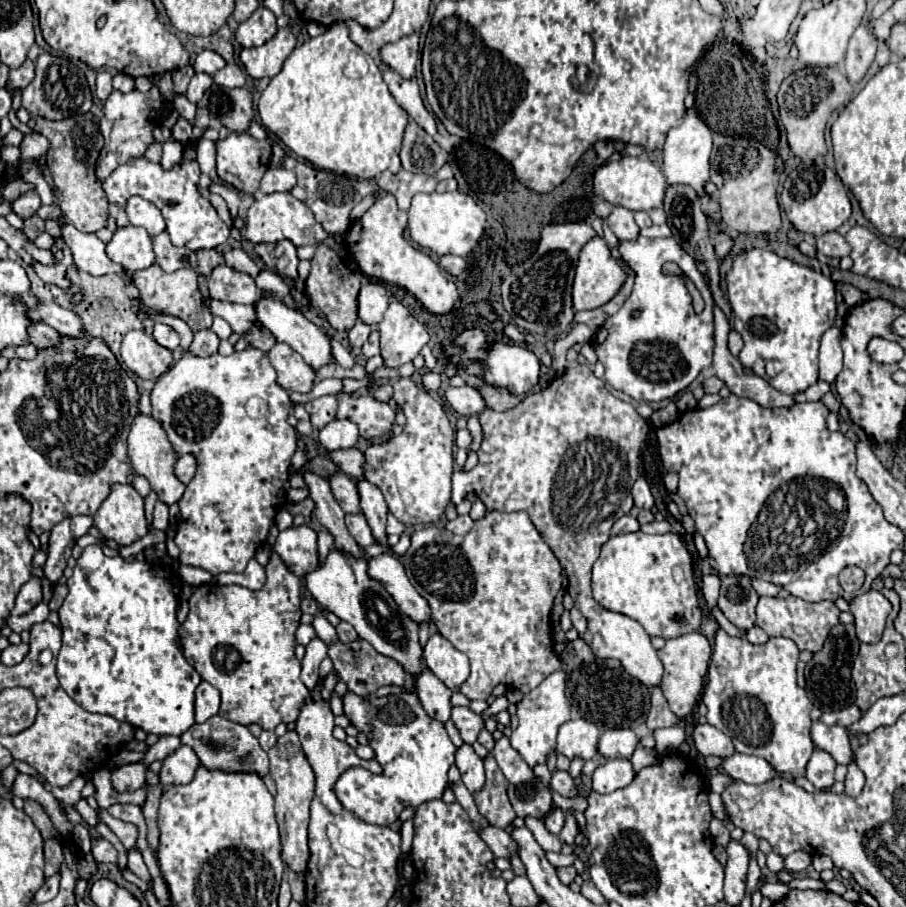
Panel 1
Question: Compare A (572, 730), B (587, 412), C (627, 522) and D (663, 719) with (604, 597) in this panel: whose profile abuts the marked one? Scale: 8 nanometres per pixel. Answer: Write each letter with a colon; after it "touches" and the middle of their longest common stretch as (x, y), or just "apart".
A: apart
B: touches (606, 607)
C: touches (625, 533)
D: apart

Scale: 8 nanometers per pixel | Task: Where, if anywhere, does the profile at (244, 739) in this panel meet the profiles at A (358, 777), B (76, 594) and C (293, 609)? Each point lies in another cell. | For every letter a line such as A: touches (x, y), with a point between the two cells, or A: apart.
A: apart
B: touches (187, 729)
C: touches (233, 721)

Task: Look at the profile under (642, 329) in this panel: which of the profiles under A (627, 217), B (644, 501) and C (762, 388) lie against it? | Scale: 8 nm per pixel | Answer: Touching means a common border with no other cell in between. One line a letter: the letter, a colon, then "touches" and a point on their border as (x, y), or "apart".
A: touches (629, 240)
B: apart
C: touches (713, 335)

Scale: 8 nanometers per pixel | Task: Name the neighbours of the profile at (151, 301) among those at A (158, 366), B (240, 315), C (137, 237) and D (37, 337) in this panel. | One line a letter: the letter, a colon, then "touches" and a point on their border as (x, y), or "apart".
A: apart
B: touches (209, 309)
C: touches (143, 269)
D: apart

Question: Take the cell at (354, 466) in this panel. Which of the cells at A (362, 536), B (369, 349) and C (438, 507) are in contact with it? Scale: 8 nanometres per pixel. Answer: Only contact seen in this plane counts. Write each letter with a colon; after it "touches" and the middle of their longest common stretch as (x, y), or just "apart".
A: apart
B: apart
C: touches (362, 465)

